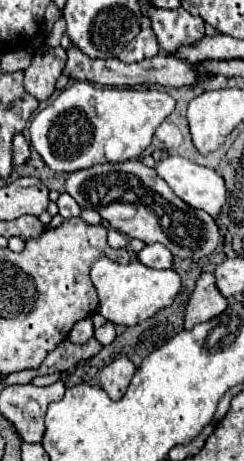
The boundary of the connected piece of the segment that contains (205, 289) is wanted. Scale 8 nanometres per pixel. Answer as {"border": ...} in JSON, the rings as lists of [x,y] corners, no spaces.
{"border":[[[200,274],[196,288],[190,296],[190,302],[186,306],[186,322],[184,328],[192,330],[200,322],[208,322],[216,316],[220,316],[226,310],[226,298],[216,288],[216,280],[212,274]]]}

